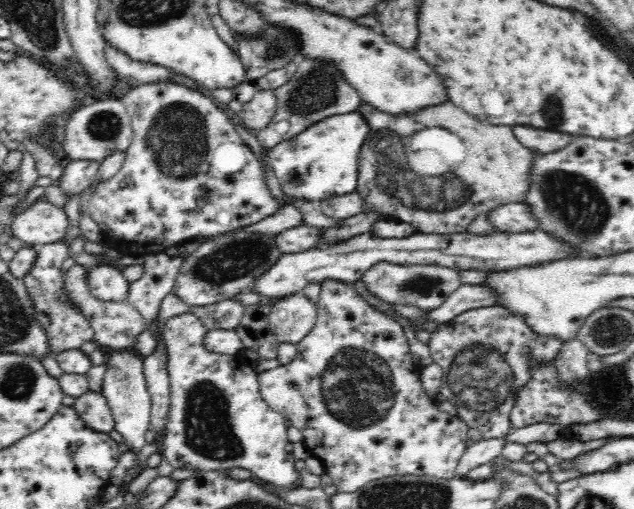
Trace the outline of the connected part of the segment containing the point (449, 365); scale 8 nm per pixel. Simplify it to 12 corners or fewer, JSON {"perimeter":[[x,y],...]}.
{"perimeter":[[501,305],[429,336],[440,393],[483,439],[562,340]]}

